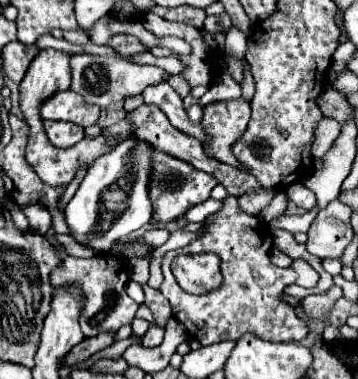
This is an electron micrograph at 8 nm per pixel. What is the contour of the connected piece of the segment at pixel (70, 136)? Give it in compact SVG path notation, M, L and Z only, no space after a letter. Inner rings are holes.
M50 120L42 122L48 140L58 148L70 148L84 138L84 130L80 126L74 126L74 122L50 122Z

